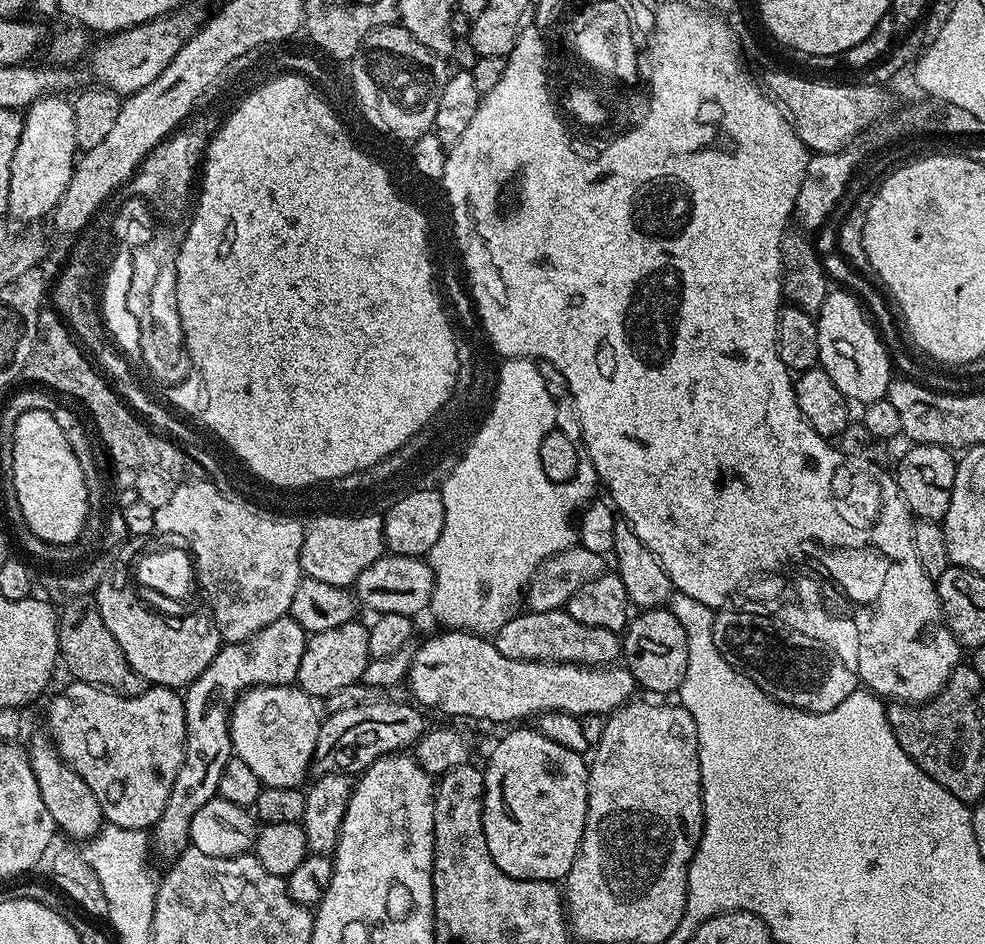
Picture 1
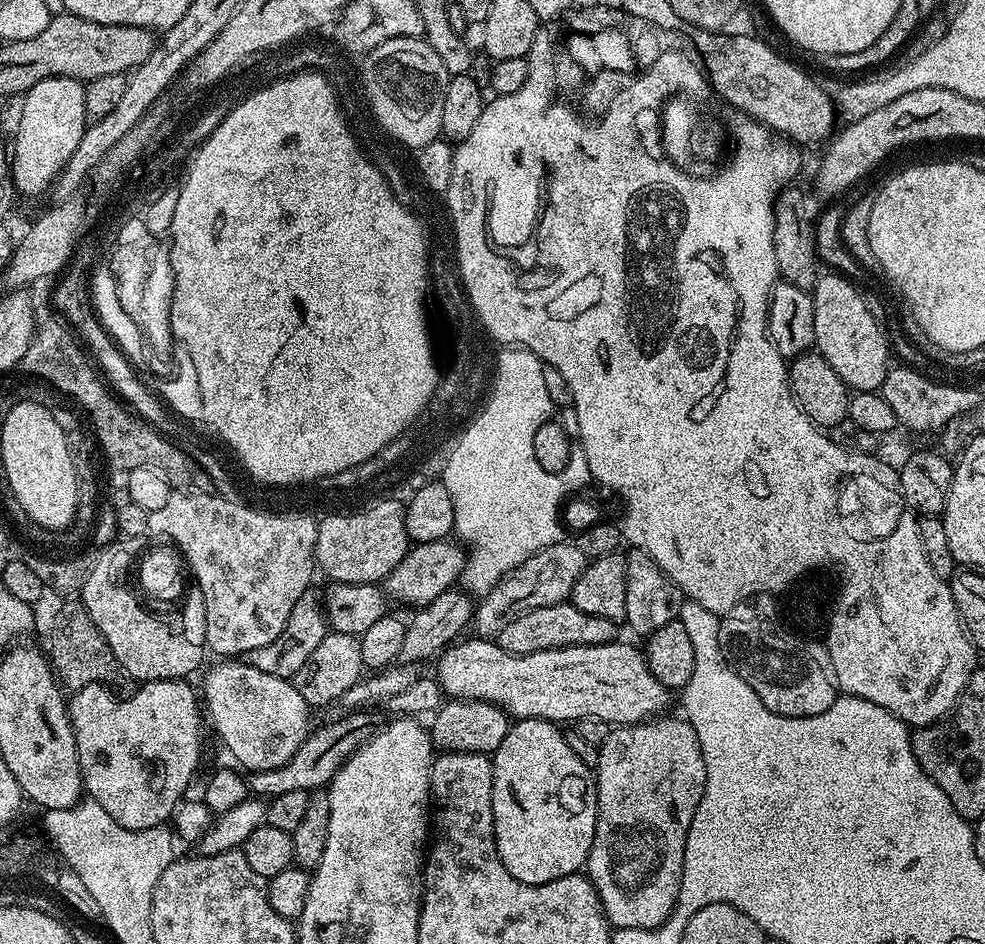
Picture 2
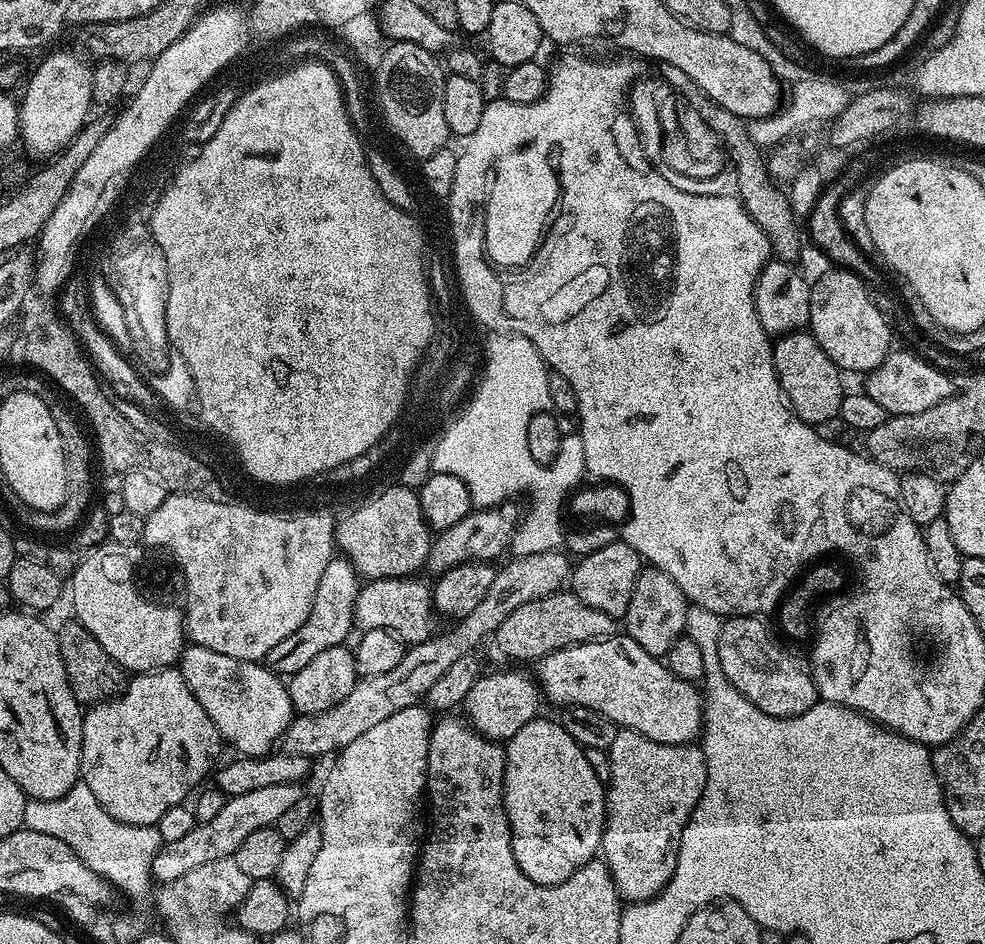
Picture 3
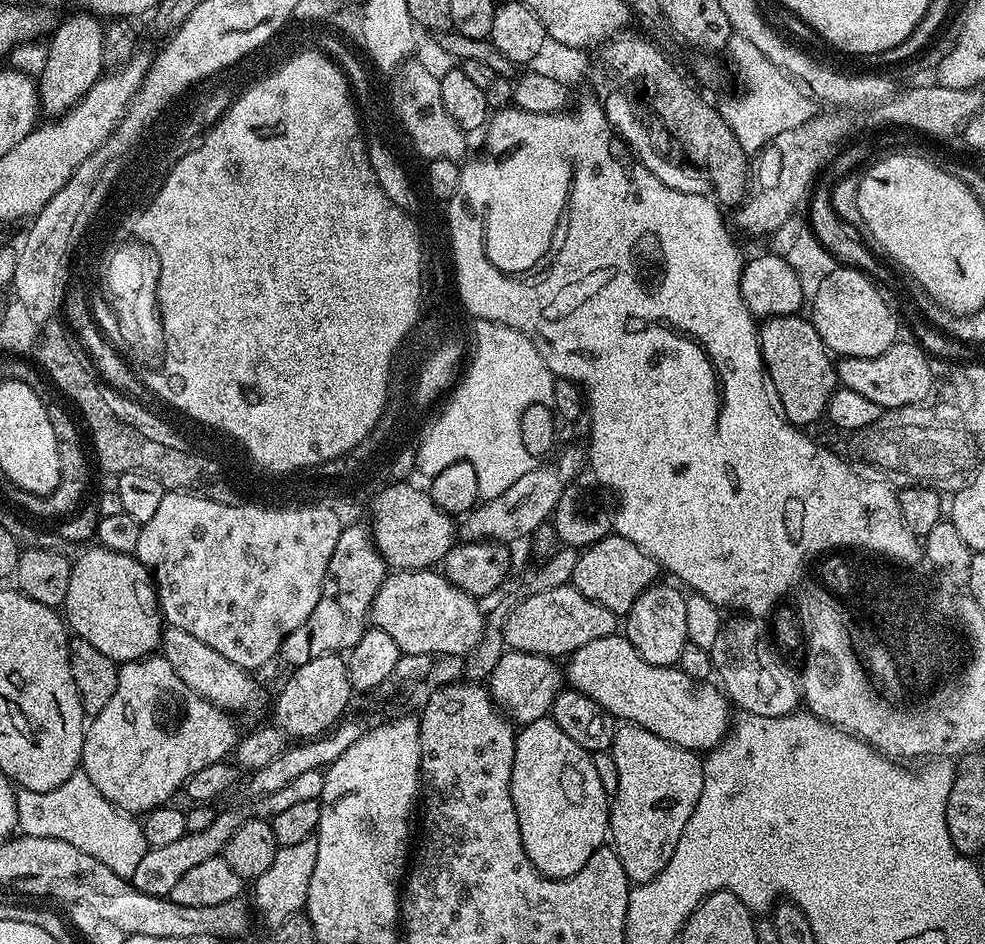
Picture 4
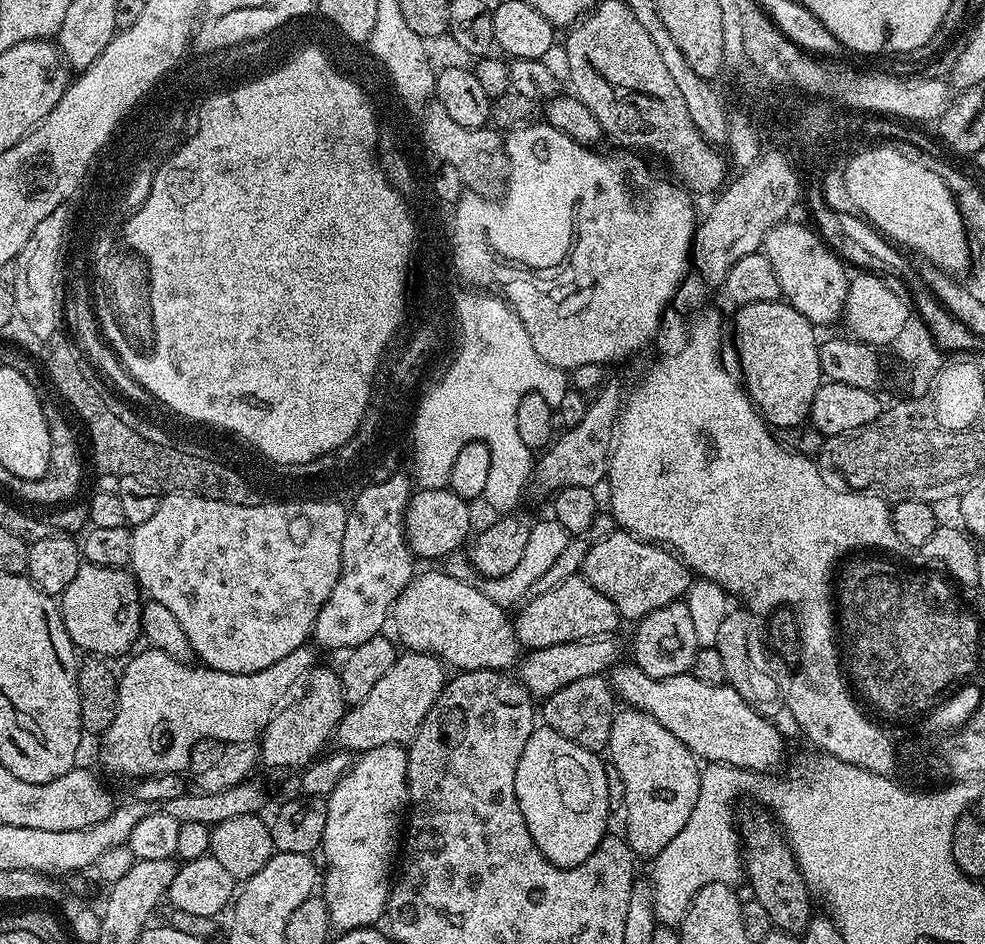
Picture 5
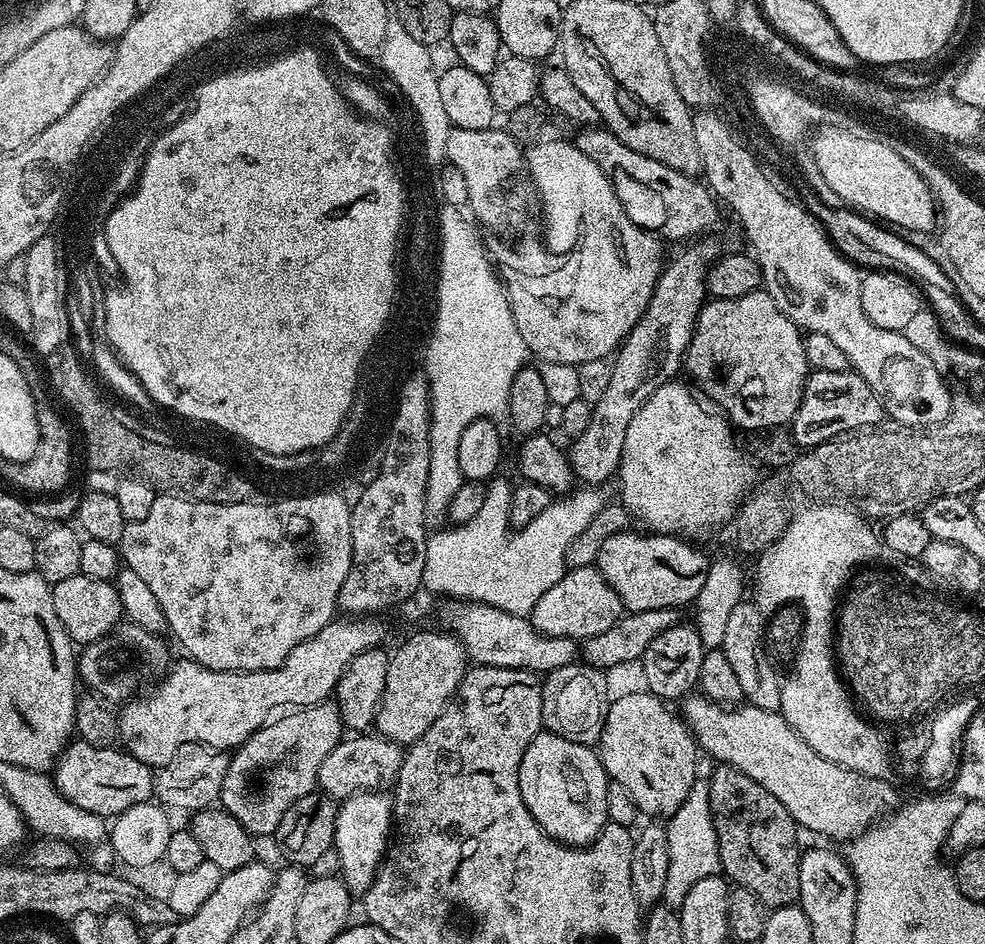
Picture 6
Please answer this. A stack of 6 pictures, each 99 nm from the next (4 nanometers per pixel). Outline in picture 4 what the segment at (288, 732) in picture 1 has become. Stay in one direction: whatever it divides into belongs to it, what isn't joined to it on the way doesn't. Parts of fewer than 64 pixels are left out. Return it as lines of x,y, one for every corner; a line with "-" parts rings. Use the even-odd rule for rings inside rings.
167,625
163,632
160,652
164,660
173,666
178,678
182,678
186,686
211,701
216,708
234,714
238,711
245,712
248,716
256,716
263,710
264,692
260,689
259,682
252,677
255,675
249,669
230,662
228,658
224,658
222,654
211,649
198,638
191,637
184,630

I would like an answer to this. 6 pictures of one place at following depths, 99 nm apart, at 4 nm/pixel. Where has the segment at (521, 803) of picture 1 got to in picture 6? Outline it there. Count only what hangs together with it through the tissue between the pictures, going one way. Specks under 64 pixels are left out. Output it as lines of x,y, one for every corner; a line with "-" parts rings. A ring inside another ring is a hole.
547,730
539,732
530,742
530,746
526,746
526,754
522,754
522,762
518,766
518,790
522,790
522,802
526,810
530,810
534,822
542,826
547,836
574,848
583,848
591,844
605,824
609,823
606,814
608,782
608,771
605,770
604,763
589,745
570,742

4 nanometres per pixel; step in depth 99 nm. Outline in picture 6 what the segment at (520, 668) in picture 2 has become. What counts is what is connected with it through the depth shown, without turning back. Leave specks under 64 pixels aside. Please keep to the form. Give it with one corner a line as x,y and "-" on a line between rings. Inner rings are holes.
692,694
683,701
682,719
692,731
697,745
704,748
720,764
729,764
742,774
754,778
758,786
766,786
786,810
796,819
801,829
809,828
820,836
833,836
836,840
851,842
857,836
872,827
881,818
887,817
897,807
896,792
891,783
886,780
864,776
852,769
822,758
821,754
815,753
804,741
803,737
791,728
779,711
771,712
762,710
758,706
745,703
743,706
725,706
709,700
703,694

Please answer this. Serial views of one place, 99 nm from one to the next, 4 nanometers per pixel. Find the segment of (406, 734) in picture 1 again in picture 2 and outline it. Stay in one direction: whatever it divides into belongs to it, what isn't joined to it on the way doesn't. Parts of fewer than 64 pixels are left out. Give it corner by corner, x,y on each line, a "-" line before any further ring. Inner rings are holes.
348,714
345,720
336,720
322,728
309,731
308,737
294,750
294,758
274,770
253,772
247,777
248,790
253,797
271,798
286,794
286,790
302,790
309,794
323,789
332,783
332,776
352,757
353,752
364,743
368,727
371,726
371,715

